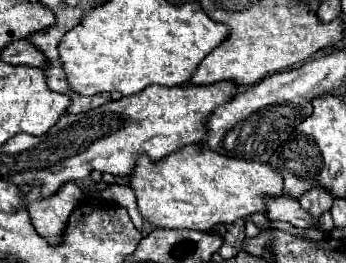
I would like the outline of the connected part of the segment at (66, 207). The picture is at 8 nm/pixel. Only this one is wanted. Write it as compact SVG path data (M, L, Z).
M67 183L67 187L63 187L63 191L59 191L59 195L53 199L43 199L39 195L39 187L31 187L27 195L27 201L33 203L33 211L27 211L31 225L43 235L43 239L47 237L47 241L57 247L63 241L69 215L81 203L81 199L83 191L75 183Z

